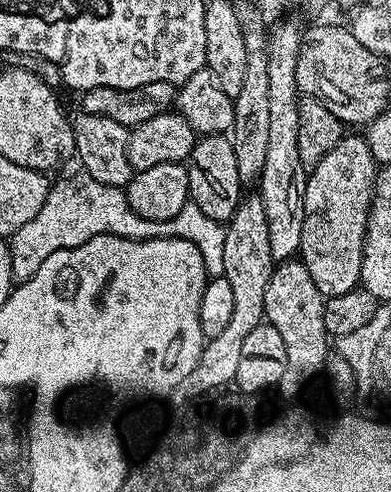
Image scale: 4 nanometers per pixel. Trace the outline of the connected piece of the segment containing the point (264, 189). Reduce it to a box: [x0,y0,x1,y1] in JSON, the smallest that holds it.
[257,23,308,263]

